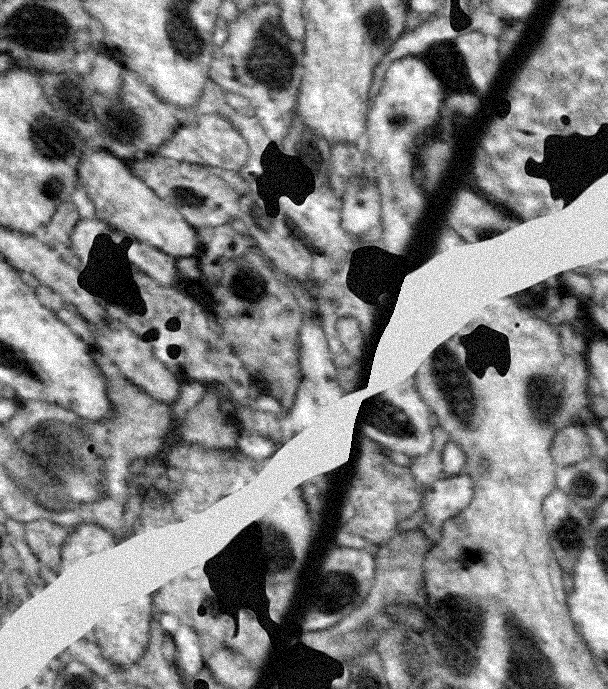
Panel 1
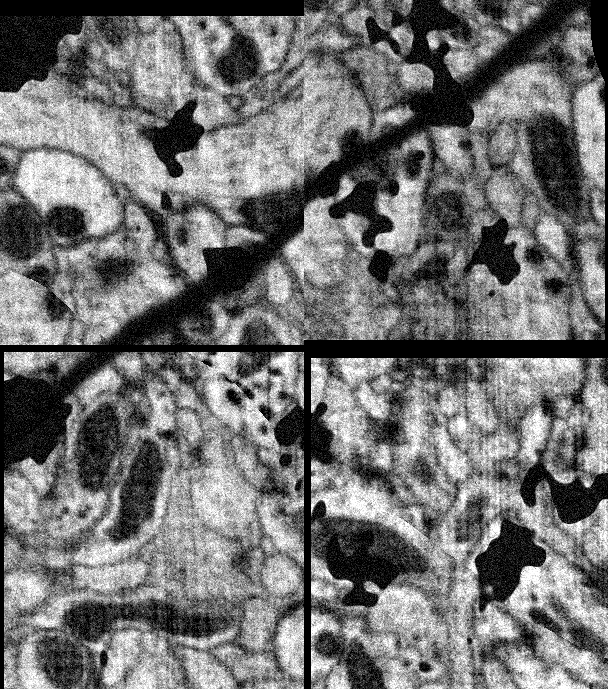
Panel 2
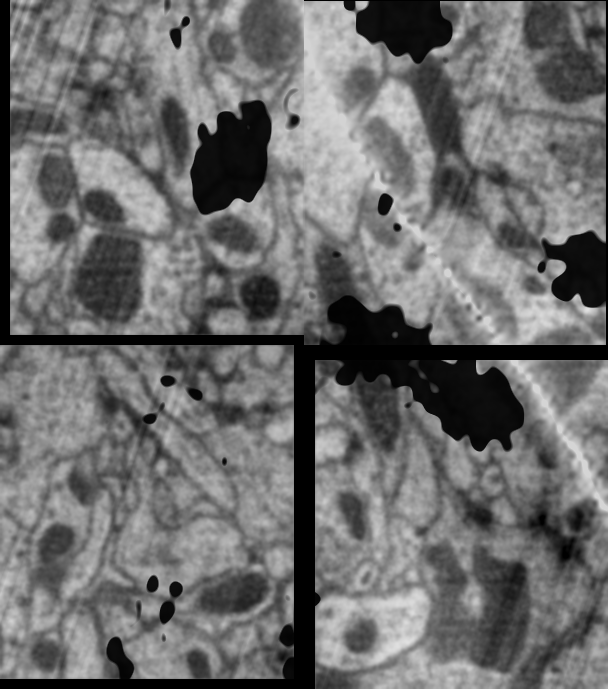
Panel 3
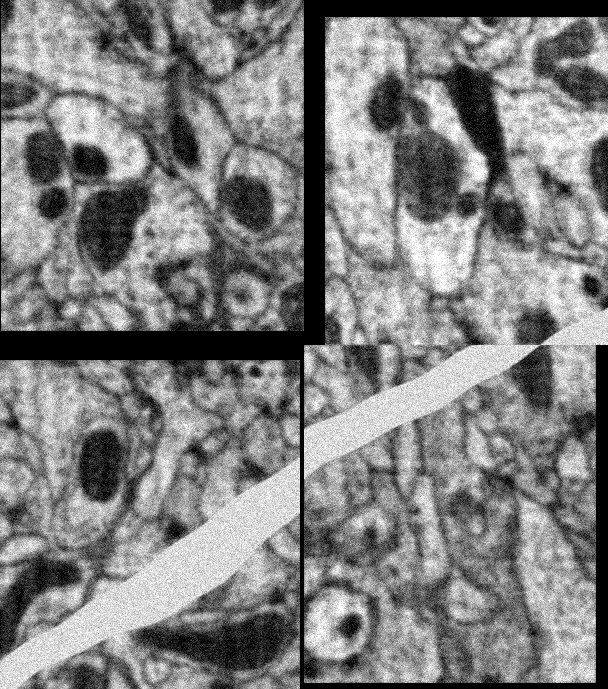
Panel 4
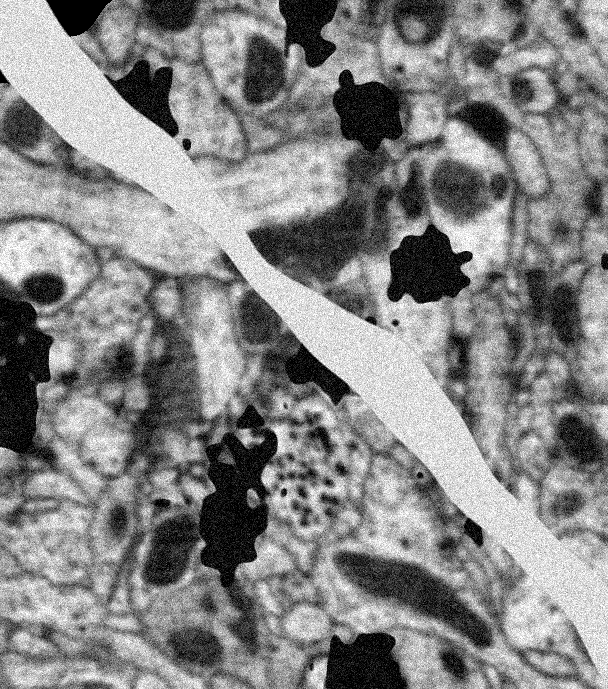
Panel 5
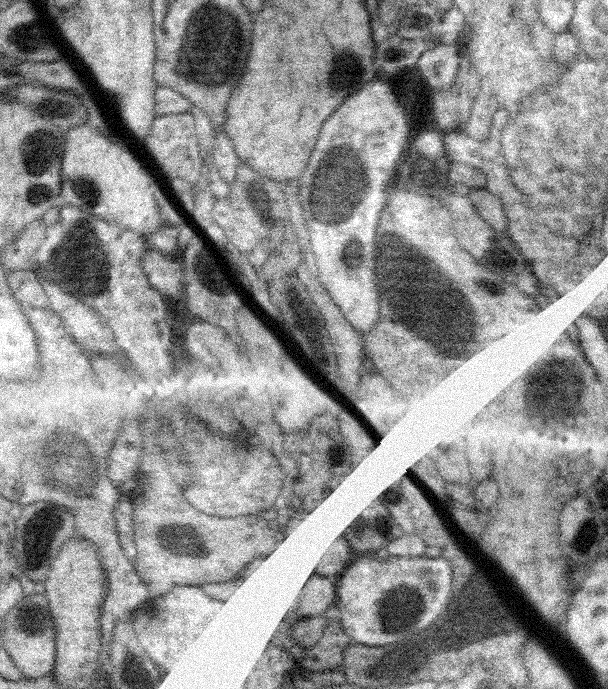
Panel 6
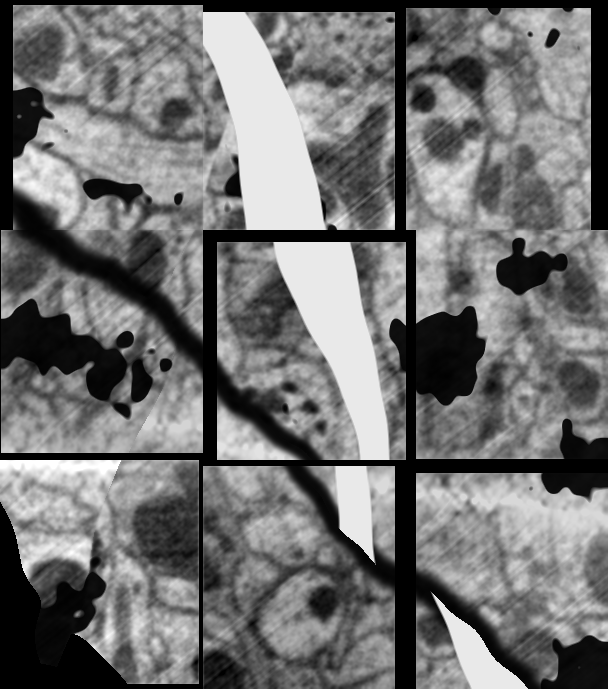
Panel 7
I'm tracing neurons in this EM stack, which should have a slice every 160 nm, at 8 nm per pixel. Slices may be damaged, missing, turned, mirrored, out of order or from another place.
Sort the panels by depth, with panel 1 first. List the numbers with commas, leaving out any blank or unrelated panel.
1, 6, 3, 4, 2, 5, 7

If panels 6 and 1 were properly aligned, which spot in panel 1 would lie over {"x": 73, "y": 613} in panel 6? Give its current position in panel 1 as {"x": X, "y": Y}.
{"x": 118, "y": 679}

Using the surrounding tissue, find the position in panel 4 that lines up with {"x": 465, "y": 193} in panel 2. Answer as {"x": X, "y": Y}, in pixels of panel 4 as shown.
{"x": 532, "y": 218}

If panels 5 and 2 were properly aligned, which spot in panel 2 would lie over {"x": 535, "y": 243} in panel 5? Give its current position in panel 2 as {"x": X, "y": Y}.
{"x": 447, "y": 207}

